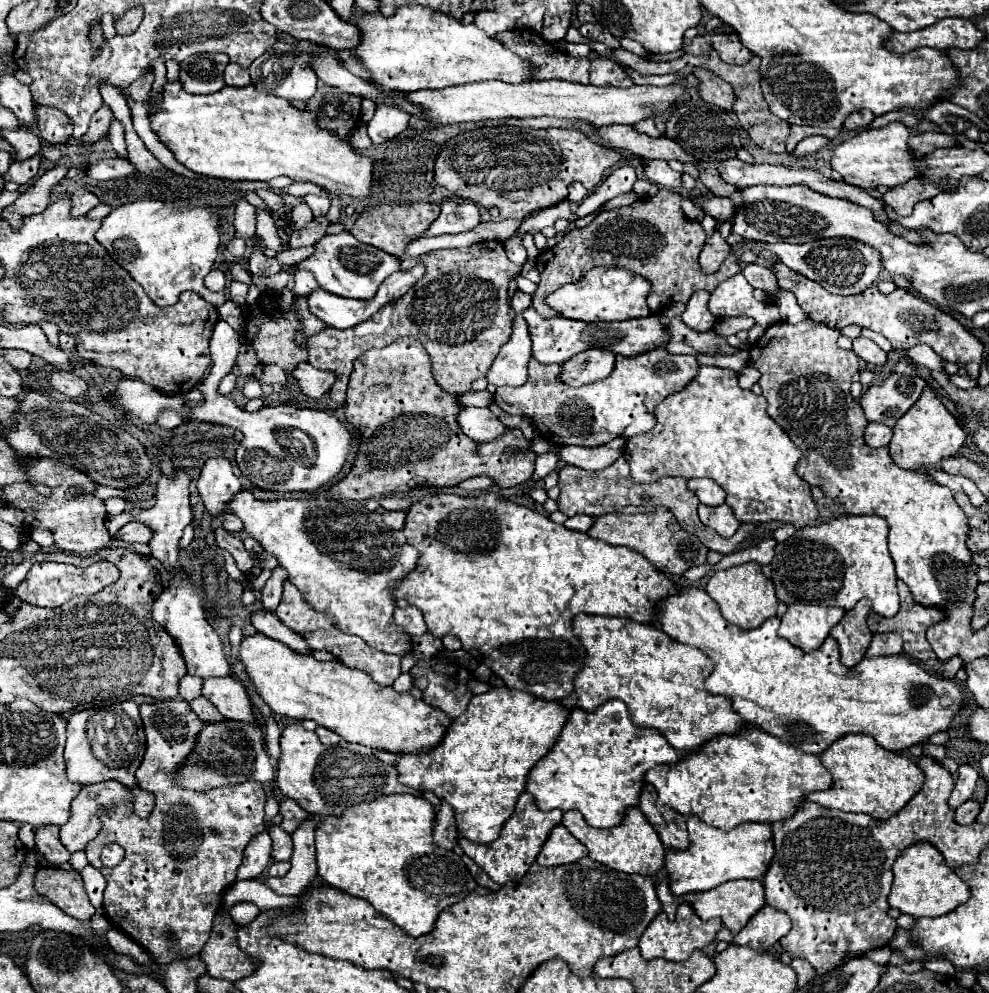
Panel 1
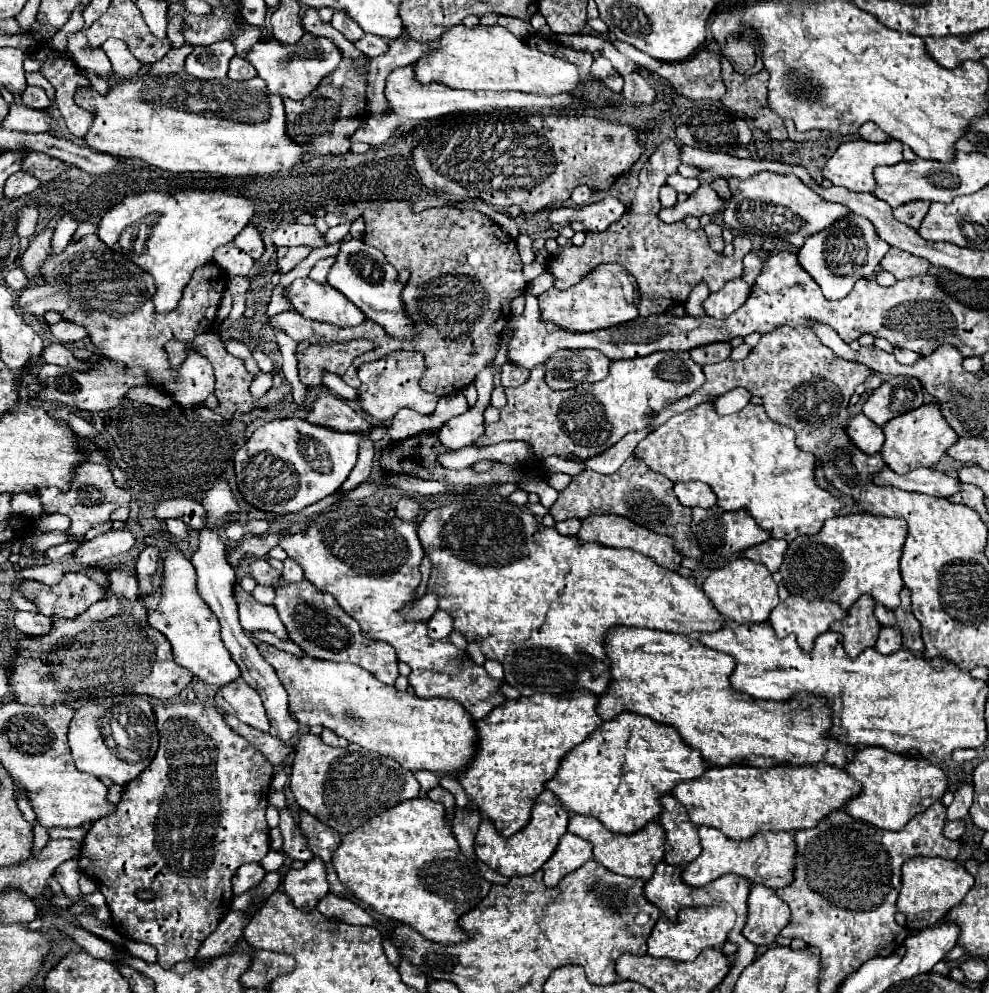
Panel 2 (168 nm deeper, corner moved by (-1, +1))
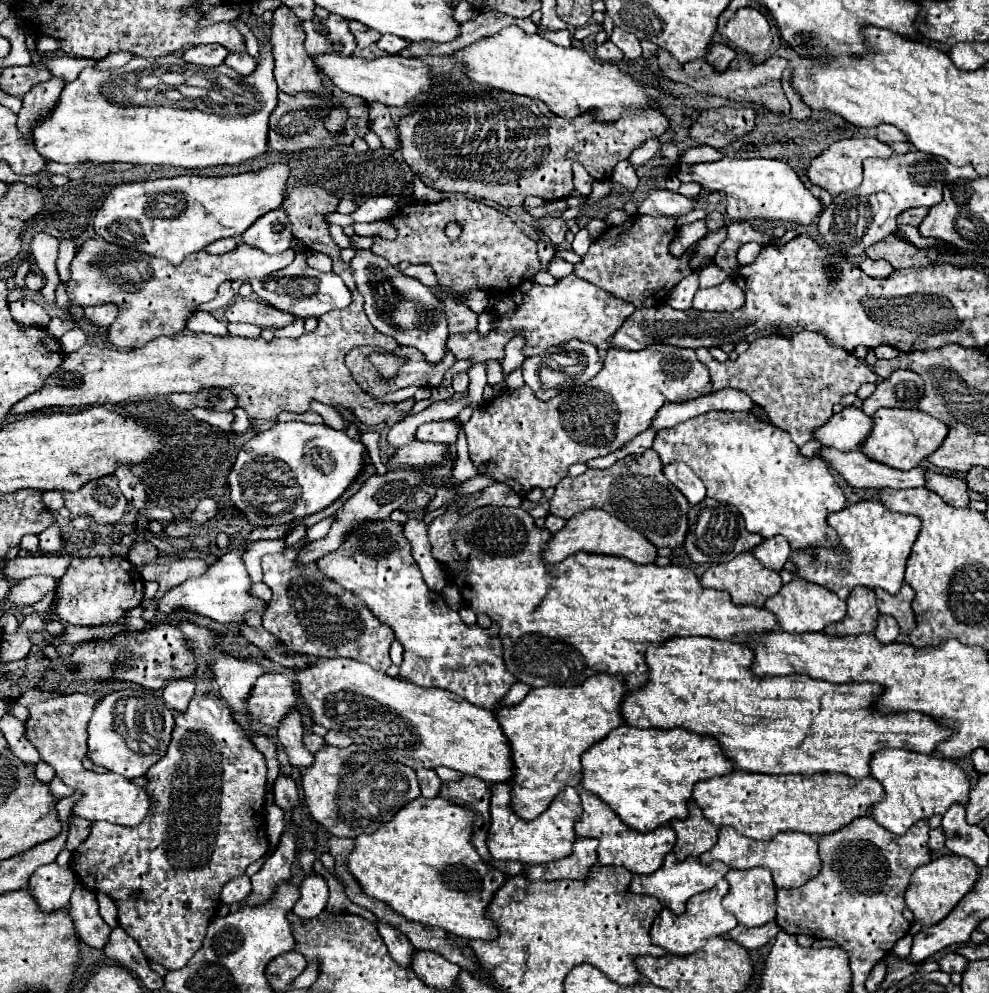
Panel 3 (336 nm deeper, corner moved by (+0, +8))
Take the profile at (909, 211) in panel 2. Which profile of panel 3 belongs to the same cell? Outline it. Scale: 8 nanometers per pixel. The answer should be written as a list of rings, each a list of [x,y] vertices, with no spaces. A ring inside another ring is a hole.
[[[908,208],[904,210],[900,216],[898,216],[898,224],[912,224],[912,226],[918,226],[924,216],[928,214],[928,208]]]

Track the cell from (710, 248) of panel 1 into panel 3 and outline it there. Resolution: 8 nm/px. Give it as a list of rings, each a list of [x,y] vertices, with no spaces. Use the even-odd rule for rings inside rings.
[[[710,212],[708,216],[706,216],[706,226],[708,226],[708,230],[720,230],[722,226],[726,224],[726,218],[724,218],[724,214],[720,214],[720,212]]]

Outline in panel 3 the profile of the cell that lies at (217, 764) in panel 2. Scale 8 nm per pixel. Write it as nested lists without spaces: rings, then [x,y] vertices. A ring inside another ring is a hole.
[[[196,694],[190,700],[190,706],[186,712],[176,714],[176,728],[172,732],[172,742],[168,746],[166,756],[156,762],[150,770],[148,770],[148,780],[150,784],[146,786],[150,798],[152,798],[152,808],[148,812],[148,816],[134,828],[126,828],[126,826],[116,826],[116,824],[104,824],[104,822],[96,822],[92,826],[90,836],[76,848],[72,860],[70,860],[70,868],[74,870],[74,874],[78,876],[78,882],[92,890],[92,892],[104,892],[106,896],[110,896],[116,902],[118,908],[118,922],[120,928],[124,928],[124,932],[128,932],[128,936],[132,936],[142,952],[146,954],[146,958],[150,962],[162,964],[168,970],[178,970],[184,968],[188,964],[188,960],[194,956],[194,952],[202,946],[202,940],[206,936],[206,928],[210,924],[210,920],[216,916],[216,908],[220,906],[220,890],[222,886],[236,878],[242,876],[246,866],[256,862],[258,858],[264,856],[264,852],[268,850],[268,836],[266,836],[266,812],[264,812],[264,794],[266,794],[266,762],[264,756],[254,748],[252,742],[246,740],[244,730],[232,720],[230,708],[224,700],[210,696],[210,694]]]

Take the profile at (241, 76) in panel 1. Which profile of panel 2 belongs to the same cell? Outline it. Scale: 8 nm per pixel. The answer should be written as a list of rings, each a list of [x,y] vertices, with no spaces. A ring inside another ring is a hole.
[[[233,57],[233,59],[231,59],[231,65],[229,65],[229,79],[245,81],[245,79],[253,79],[255,75],[257,75],[255,67],[249,65],[245,59],[241,59],[241,57]]]

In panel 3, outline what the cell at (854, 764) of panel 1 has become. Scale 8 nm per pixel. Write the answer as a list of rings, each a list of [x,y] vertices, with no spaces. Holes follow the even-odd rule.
[[[880,750],[872,758],[872,776],[886,790],[886,798],[872,808],[872,818],[880,826],[890,830],[892,834],[906,834],[912,824],[916,824],[918,820],[928,820],[934,814],[944,816],[946,810],[952,804],[964,804],[964,806],[968,804],[970,782],[966,778],[964,770],[948,758],[938,758],[938,756],[932,756],[932,754],[930,756],[928,754],[914,754],[914,752],[908,752],[908,750]]]

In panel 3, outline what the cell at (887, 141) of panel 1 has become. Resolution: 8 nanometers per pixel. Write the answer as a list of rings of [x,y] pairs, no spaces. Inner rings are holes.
[[[850,138],[850,140],[840,140],[840,142],[834,142],[830,144],[820,156],[816,156],[810,166],[806,168],[806,176],[812,184],[828,190],[832,196],[840,194],[840,192],[846,192],[846,190],[854,190],[860,186],[860,180],[862,180],[862,162],[864,158],[870,158],[870,156],[876,156],[876,158],[890,158],[894,152],[888,144],[880,142],[878,138]]]

